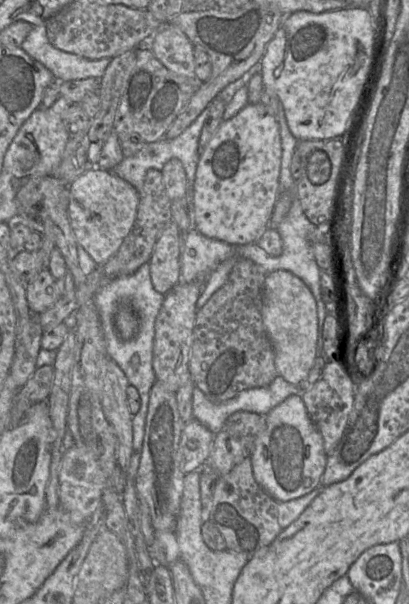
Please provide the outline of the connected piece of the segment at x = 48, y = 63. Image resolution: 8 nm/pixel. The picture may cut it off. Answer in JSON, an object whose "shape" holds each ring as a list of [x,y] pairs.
{"shape":[[[45,24],[33,26],[21,47],[30,57],[43,64],[53,74],[55,82],[88,78],[100,81],[112,59],[89,60],[55,48],[49,42]]]}

